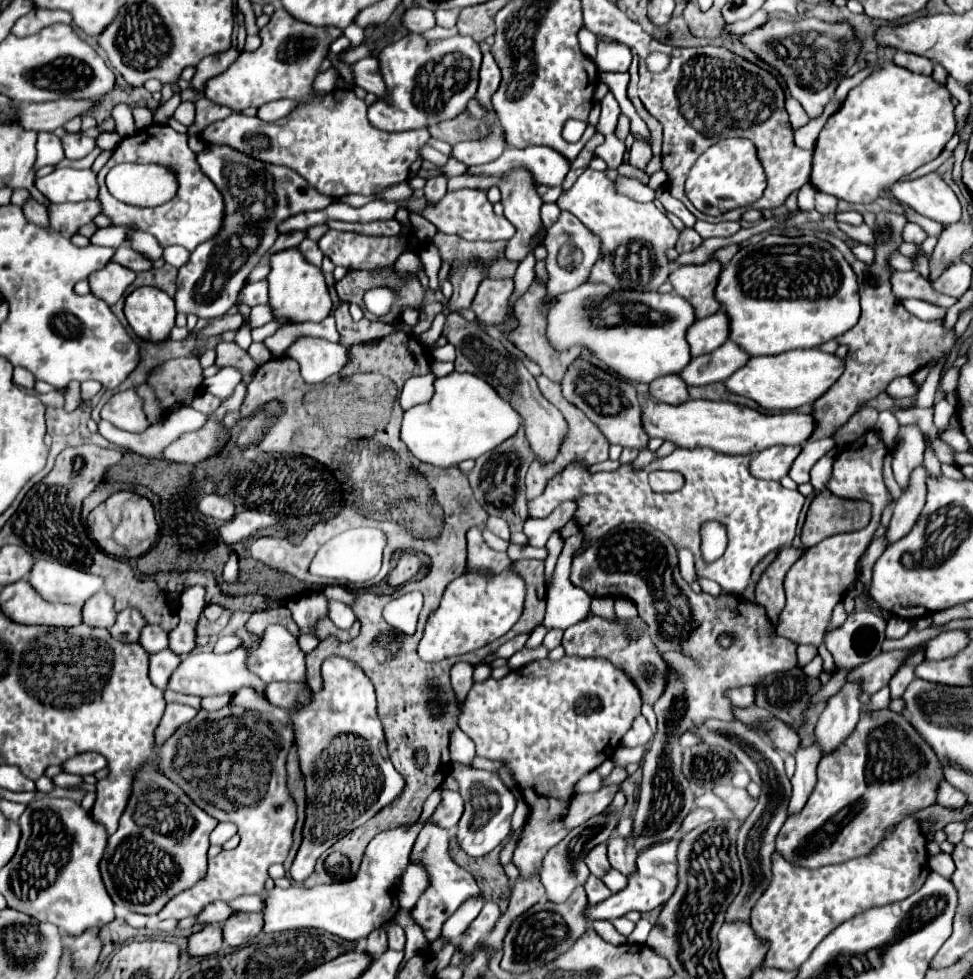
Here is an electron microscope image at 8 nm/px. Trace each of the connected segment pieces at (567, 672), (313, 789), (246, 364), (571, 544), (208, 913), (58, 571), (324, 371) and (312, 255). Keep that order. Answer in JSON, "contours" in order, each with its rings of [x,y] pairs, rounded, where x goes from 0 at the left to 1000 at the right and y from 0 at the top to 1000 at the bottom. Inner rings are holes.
{"contours":[[[[578,670],[571,676],[565,672],[551,674],[534,684],[524,684],[514,695],[499,693],[485,701],[471,735],[473,746],[487,756],[491,772],[512,776],[526,789],[532,807],[545,825],[526,874],[526,883],[532,887],[536,897],[555,893],[555,885],[563,868],[586,850],[580,844],[580,836],[584,831],[592,799],[631,770],[650,735],[658,729],[658,721],[660,713],[650,693],[623,672]]],[[[337,670],[331,678],[331,705],[329,707],[319,707],[317,701],[310,697],[277,697],[273,705],[273,713],[280,715],[282,721],[296,725],[300,733],[300,742],[302,742],[302,758],[306,762],[306,780],[312,793],[312,803],[314,803],[314,827],[312,827],[314,838],[310,846],[310,862],[298,887],[298,897],[304,901],[312,901],[323,891],[323,883],[333,868],[337,868],[345,858],[354,856],[358,850],[378,840],[386,829],[391,829],[397,821],[401,821],[413,809],[415,795],[403,784],[399,768],[397,768],[395,746],[386,729],[384,701],[378,695],[378,691],[370,684],[370,680],[366,680],[364,676],[349,672],[349,670]],[[308,709],[319,713],[319,717],[310,723],[306,723]]],[[[228,349],[224,351],[222,355],[222,374],[224,376],[232,376],[232,374],[238,374],[238,376],[245,376],[249,380],[249,384],[253,388],[257,388],[257,384],[261,384],[265,372],[255,364],[253,358],[249,358],[245,351],[240,349]]],[[[590,545],[580,554],[578,566],[573,570],[567,594],[561,607],[561,626],[557,637],[565,641],[582,644],[588,637],[600,633],[606,625],[608,611],[586,594],[586,578],[590,566],[598,558],[598,545]]],[[[218,921],[214,923],[206,936],[203,936],[203,944],[224,944],[230,942],[230,938],[236,938],[240,930],[234,925],[234,921]]],[[[39,572],[35,576],[29,592],[45,613],[76,619],[84,619],[107,599],[107,592],[99,586],[90,586],[74,578],[47,572]]],[[[306,345],[294,362],[308,372],[310,386],[319,392],[331,390],[358,372],[358,358],[333,345]]],[[[314,243],[308,251],[306,251],[308,255],[310,255],[310,259],[323,270],[323,272],[329,272],[331,270],[331,264],[333,264],[333,259],[331,259],[331,255],[327,253],[327,249],[323,247],[323,245],[319,245],[319,243]]]]}

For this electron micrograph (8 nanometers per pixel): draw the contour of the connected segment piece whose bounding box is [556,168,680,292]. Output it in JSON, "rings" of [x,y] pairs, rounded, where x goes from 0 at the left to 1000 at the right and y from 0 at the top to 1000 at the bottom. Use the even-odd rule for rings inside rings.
{"rings":[[[602,172],[600,178],[592,184],[592,188],[578,196],[571,206],[576,215],[584,215],[596,223],[596,227],[617,243],[619,261],[608,272],[604,288],[621,288],[631,296],[676,296],[689,280],[689,266],[684,264],[684,255],[693,253],[699,237],[691,231],[687,221],[676,215],[672,208],[658,208],[641,198],[633,196],[631,186],[623,180],[623,176],[613,176]],[[650,249],[650,268],[639,268],[633,264],[633,255],[647,253]]]}

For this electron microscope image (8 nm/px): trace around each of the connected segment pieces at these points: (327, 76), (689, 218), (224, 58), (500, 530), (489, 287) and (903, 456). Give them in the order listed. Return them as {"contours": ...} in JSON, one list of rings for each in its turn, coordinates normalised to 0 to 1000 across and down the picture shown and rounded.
{"contours":[[[[339,67],[335,74],[331,74],[325,80],[325,84],[323,84],[325,96],[337,96],[345,88],[345,82],[347,82],[347,72],[343,67]]],[[[676,192],[676,204],[682,208],[682,212],[684,212],[687,217],[695,219],[707,233],[711,233],[711,231],[715,229],[715,221],[713,221],[699,204],[695,204],[695,202],[691,202],[689,198],[684,198],[682,192]]],[[[238,47],[236,51],[232,51],[230,55],[218,55],[214,59],[210,59],[203,67],[201,67],[201,76],[197,80],[197,92],[203,92],[208,94],[212,82],[216,82],[218,78],[224,78],[228,76],[240,61],[245,59],[245,51]]],[[[504,527],[504,529],[502,529],[502,533],[499,533],[499,539],[502,539],[506,545],[514,547],[516,552],[524,552],[524,541],[522,541],[522,535],[518,533],[518,529]]],[[[499,284],[491,292],[489,304],[485,306],[485,317],[489,319],[489,325],[497,331],[516,331],[526,321],[524,302],[528,298],[526,284]]],[[[927,435],[923,443],[923,454],[917,462],[917,478],[925,498],[933,498],[935,484],[941,476],[948,476],[950,464],[950,443],[941,435]]]]}

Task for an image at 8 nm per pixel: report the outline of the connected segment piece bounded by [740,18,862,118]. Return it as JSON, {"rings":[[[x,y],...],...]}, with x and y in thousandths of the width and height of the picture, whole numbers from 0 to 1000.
{"rings":[[[795,18],[783,29],[763,35],[761,45],[804,76],[812,98],[826,108],[832,121],[845,116],[863,82],[880,65],[880,57],[886,49],[884,41],[880,39],[878,27],[872,20],[847,22],[841,18],[826,18],[816,22]]]}

